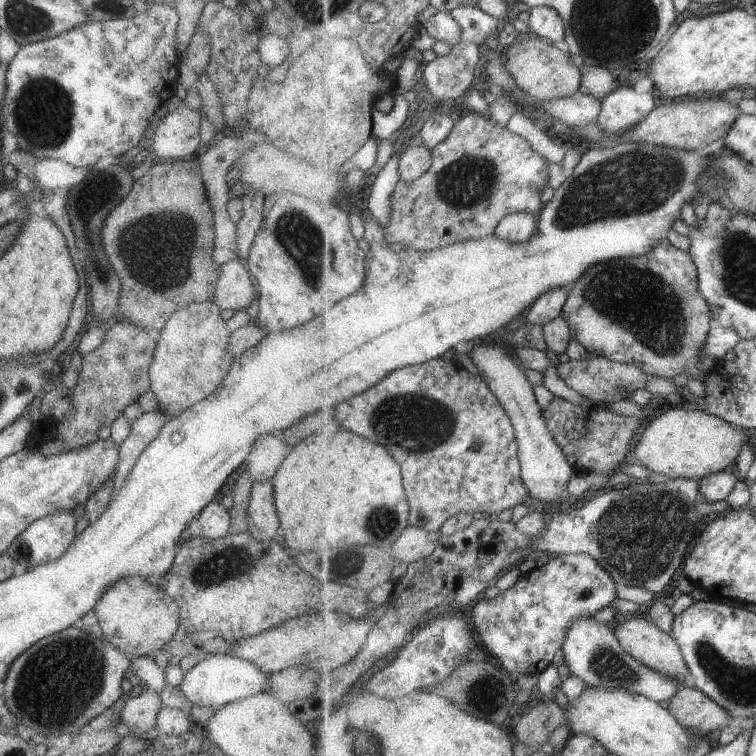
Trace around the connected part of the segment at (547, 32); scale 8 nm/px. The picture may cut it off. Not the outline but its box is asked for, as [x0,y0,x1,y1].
[528,6,566,42]

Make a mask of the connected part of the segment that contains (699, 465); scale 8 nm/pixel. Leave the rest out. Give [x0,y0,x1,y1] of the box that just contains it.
[633,408,749,479]

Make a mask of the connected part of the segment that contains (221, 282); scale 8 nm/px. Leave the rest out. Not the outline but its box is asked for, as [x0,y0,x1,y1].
[213,258,257,311]

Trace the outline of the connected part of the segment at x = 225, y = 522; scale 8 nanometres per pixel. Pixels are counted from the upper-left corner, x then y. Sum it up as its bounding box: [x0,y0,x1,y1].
[195,501,230,540]

